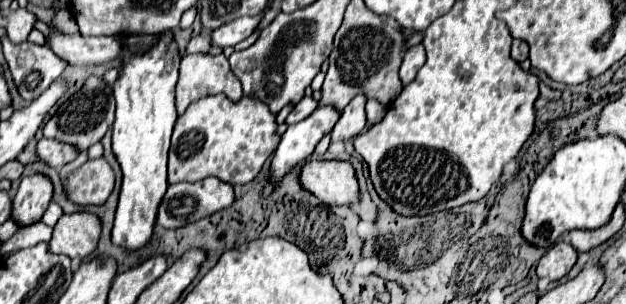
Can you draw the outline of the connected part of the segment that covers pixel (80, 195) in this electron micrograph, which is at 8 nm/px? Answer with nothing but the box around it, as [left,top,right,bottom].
[65,157,115,205]

